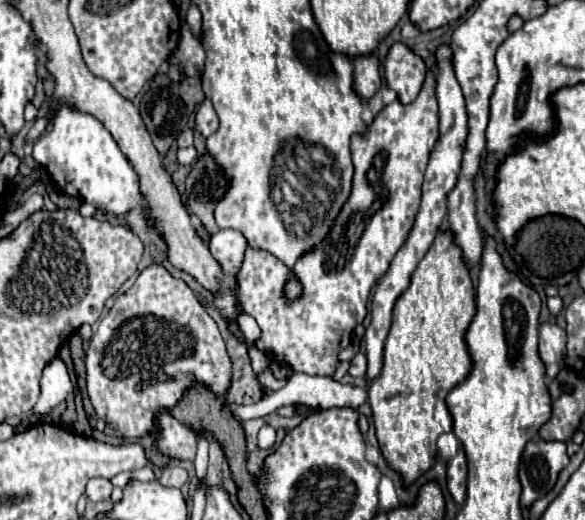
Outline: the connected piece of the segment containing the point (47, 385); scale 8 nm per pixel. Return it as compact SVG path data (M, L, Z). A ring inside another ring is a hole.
M55 358L43 370L41 396L39 396L37 404L33 406L33 414L35 416L49 414L59 402L63 402L67 398L67 394L71 390L73 390L73 384L71 384L67 366L65 366L65 362L61 358Z

